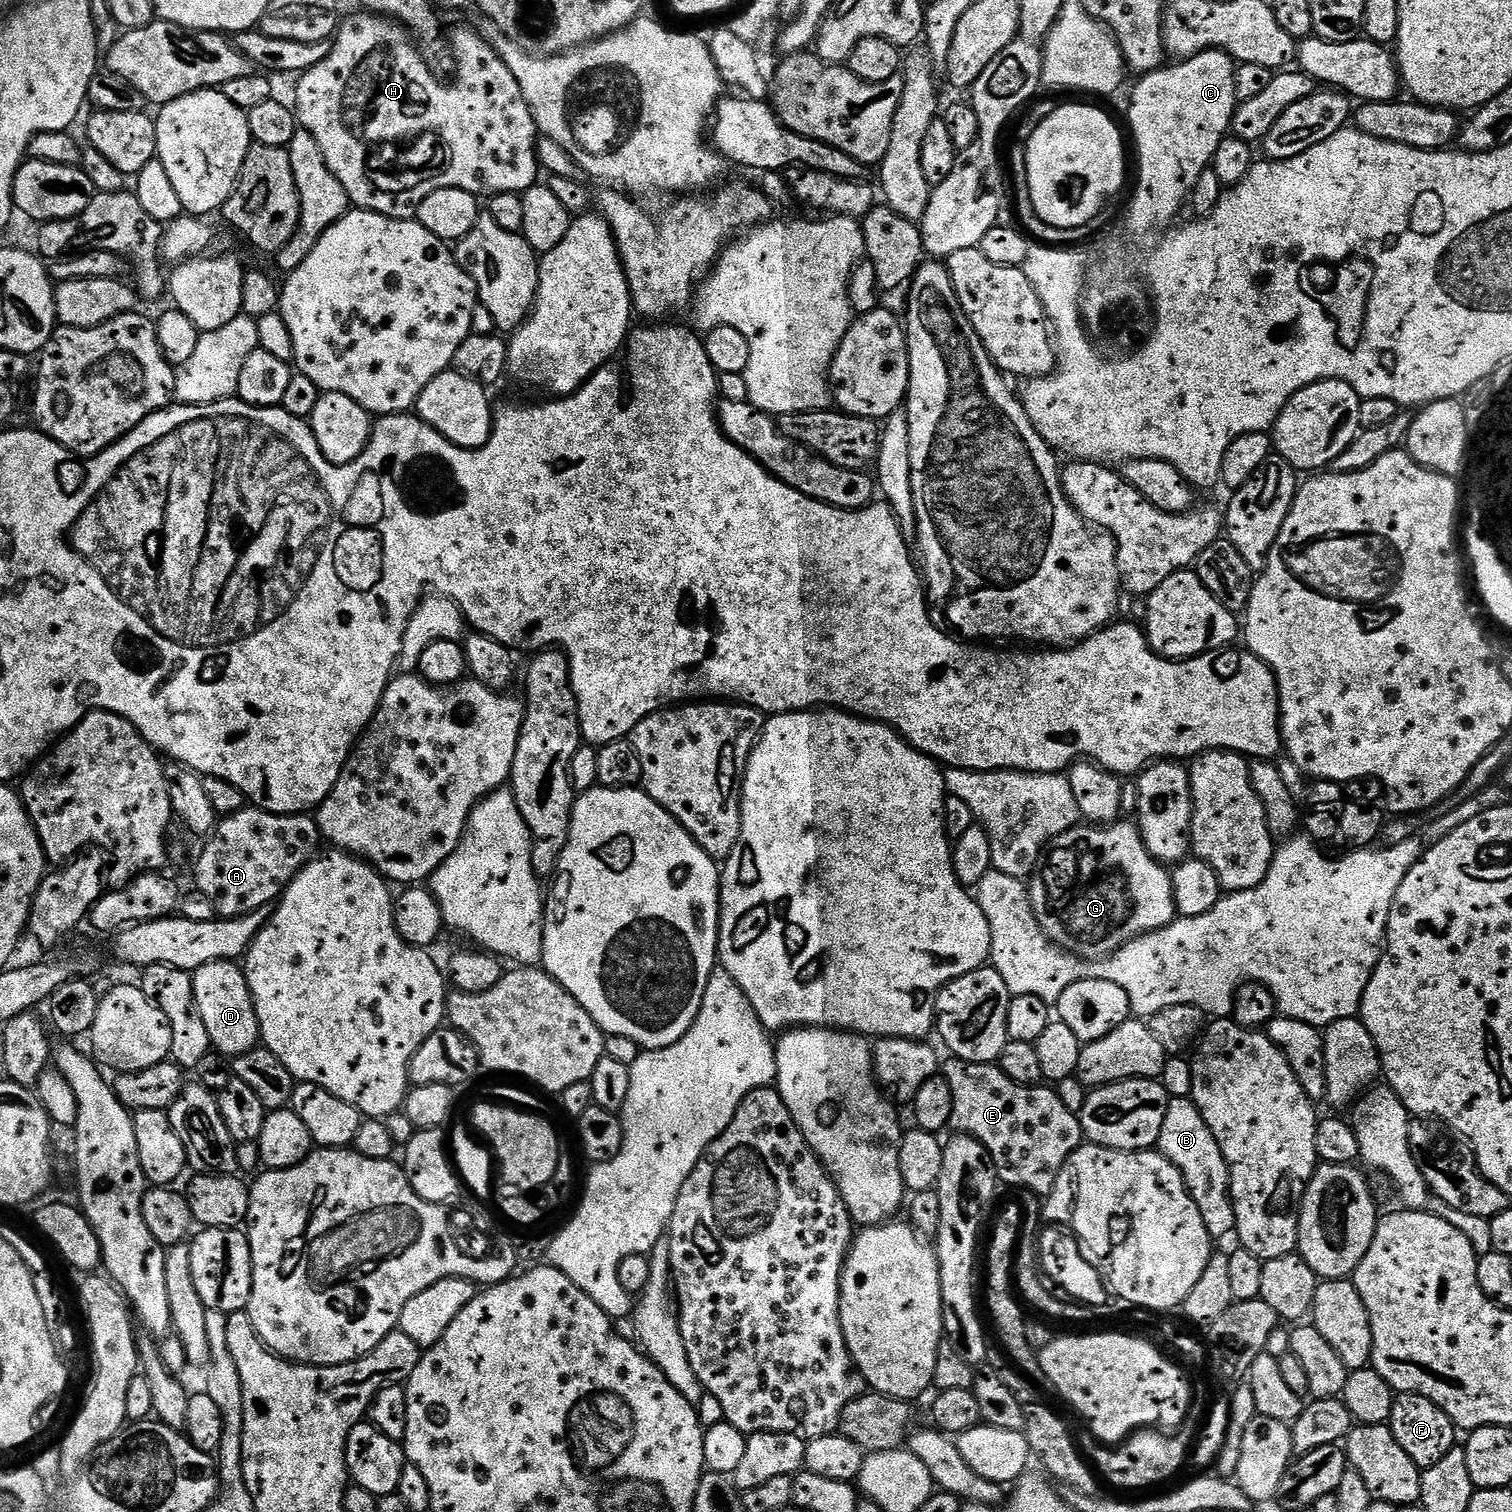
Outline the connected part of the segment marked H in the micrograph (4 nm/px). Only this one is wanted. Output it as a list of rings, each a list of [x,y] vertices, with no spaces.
[[[360,10],[357,16],[348,16],[339,21],[331,41],[326,58],[318,62],[310,70],[299,73],[296,84],[296,113],[297,125],[303,131],[311,134],[318,142],[318,150],[322,150],[322,158],[326,158],[326,166],[330,166],[330,174],[342,182],[342,190],[346,190],[349,201],[357,209],[365,212],[377,212],[383,216],[392,216],[395,220],[407,220],[415,213],[416,207],[426,198],[426,194],[434,194],[434,190],[443,188],[457,188],[477,194],[491,194],[494,192],[518,192],[524,193],[537,183],[542,168],[537,161],[538,129],[536,120],[532,117],[530,106],[526,98],[522,98],[522,90],[518,86],[518,78],[510,74],[510,66],[502,62],[495,47],[488,44],[472,28],[456,28],[452,32],[452,44],[450,40],[450,60],[456,64],[456,81],[453,84],[443,84],[434,71],[433,65],[426,59],[423,51],[414,43],[409,31],[402,24],[390,20],[386,16],[377,16],[367,10]]]

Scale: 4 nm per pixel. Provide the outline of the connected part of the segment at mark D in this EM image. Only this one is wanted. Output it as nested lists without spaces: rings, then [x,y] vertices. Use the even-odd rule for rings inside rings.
[[[219,960],[202,966],[194,973],[194,994],[202,1022],[206,1022],[206,1034],[210,1034],[213,1049],[227,1058],[246,1054],[261,1043],[260,1023],[252,1001],[252,991],[243,967],[231,960]]]

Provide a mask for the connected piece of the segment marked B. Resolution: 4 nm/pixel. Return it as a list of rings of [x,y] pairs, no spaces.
[[[1178,1096],[1169,1099],[1166,1118],[1162,1122],[1158,1151],[1182,1174],[1190,1198],[1194,1198],[1194,1206],[1198,1206],[1198,1214],[1202,1214],[1202,1222],[1206,1222],[1206,1230],[1212,1235],[1213,1241],[1220,1242],[1223,1236],[1231,1237],[1236,1230],[1236,1219],[1234,1218],[1230,1174],[1226,1166],[1226,1158],[1218,1142],[1214,1142],[1214,1134],[1210,1134],[1210,1126],[1206,1126],[1206,1118],[1202,1118],[1198,1106],[1189,1097]]]

